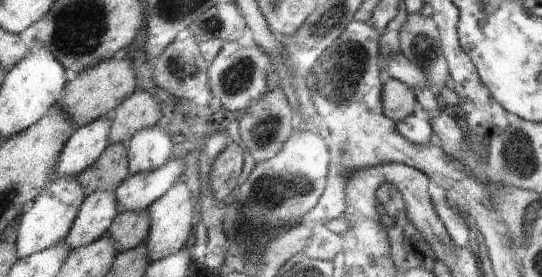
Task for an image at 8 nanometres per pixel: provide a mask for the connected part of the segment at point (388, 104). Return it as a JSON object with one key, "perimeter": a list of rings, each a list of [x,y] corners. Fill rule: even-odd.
{"perimeter":[[[388,78],[386,89],[383,91],[383,110],[387,117],[403,121],[415,111],[417,103],[415,93],[407,85]]]}

